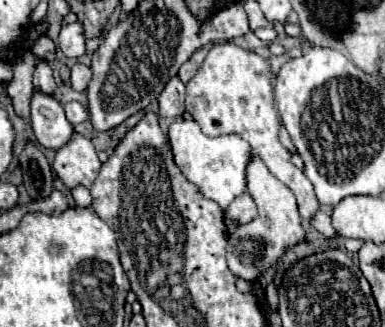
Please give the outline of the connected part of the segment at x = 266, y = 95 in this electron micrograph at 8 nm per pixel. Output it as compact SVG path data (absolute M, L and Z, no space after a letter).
M217 43L207 53L197 75L185 87L187 111L201 125L203 133L209 137L235 133L249 141L269 171L293 191L301 217L311 221L313 211L319 209L319 203L313 193L313 185L303 171L291 163L291 153L279 141L281 117L273 99L273 73L269 61L235 43Z

